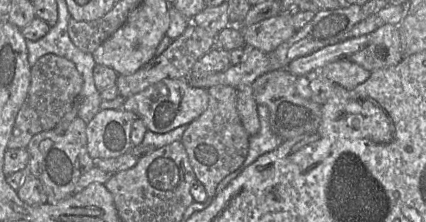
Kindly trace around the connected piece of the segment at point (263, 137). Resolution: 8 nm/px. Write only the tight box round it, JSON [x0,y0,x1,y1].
[217,105,283,194]

